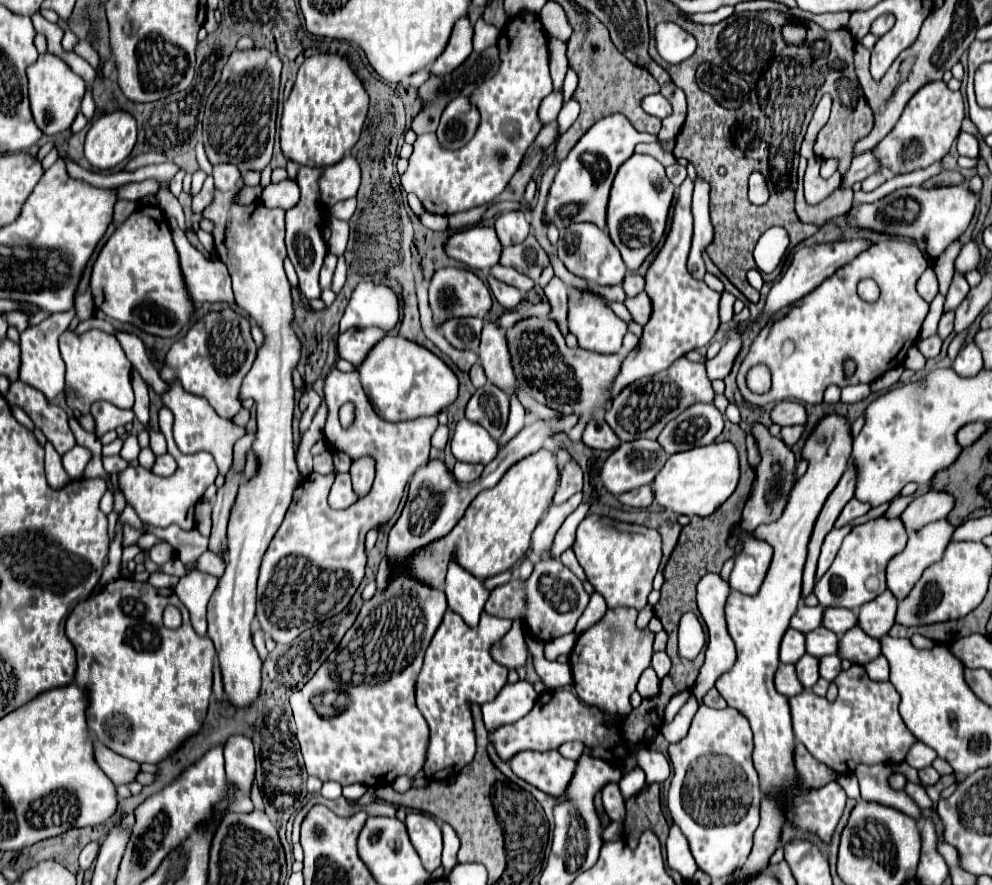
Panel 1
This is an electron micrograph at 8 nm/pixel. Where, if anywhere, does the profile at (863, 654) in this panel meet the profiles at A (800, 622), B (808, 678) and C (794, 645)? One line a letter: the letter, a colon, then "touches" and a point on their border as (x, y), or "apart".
A: apart
B: apart
C: apart

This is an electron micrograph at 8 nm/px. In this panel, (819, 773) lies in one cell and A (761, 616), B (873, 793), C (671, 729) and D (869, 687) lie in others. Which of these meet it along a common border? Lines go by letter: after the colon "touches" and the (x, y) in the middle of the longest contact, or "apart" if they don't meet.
A: touches (800, 776)
B: apart
C: apart
D: touches (816, 758)

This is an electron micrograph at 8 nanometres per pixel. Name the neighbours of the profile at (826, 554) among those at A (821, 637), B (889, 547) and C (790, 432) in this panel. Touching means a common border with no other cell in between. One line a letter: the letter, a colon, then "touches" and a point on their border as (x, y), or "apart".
A: apart
B: touches (836, 552)
C: apart

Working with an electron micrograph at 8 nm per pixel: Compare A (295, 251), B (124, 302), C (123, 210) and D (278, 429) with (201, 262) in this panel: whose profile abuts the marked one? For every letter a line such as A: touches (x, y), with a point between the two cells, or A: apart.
A: apart
B: touches (179, 262)
C: apart
D: touches (230, 279)

